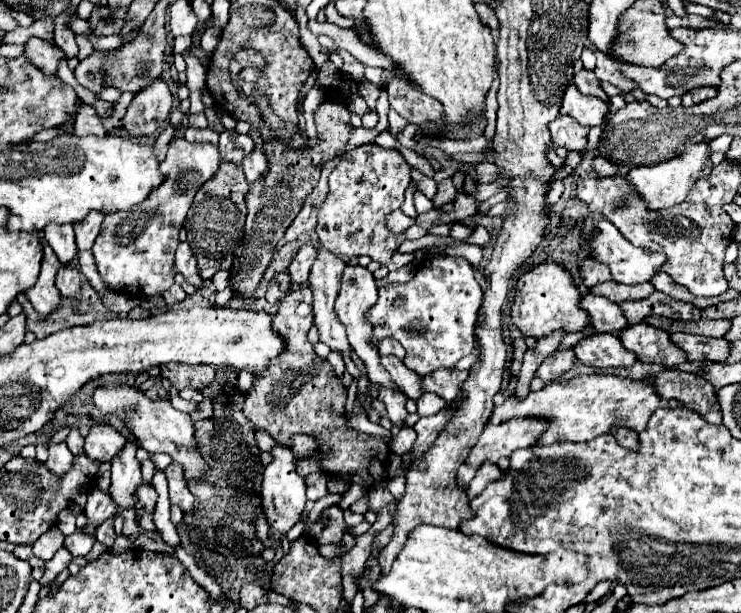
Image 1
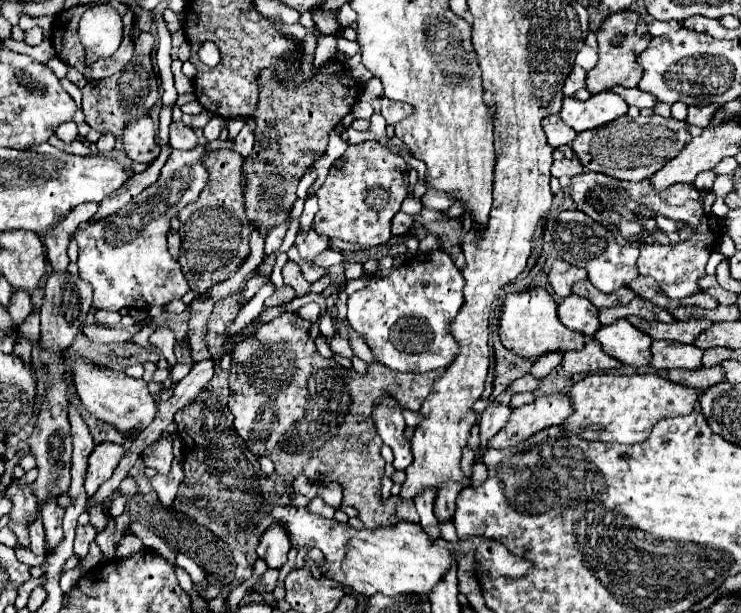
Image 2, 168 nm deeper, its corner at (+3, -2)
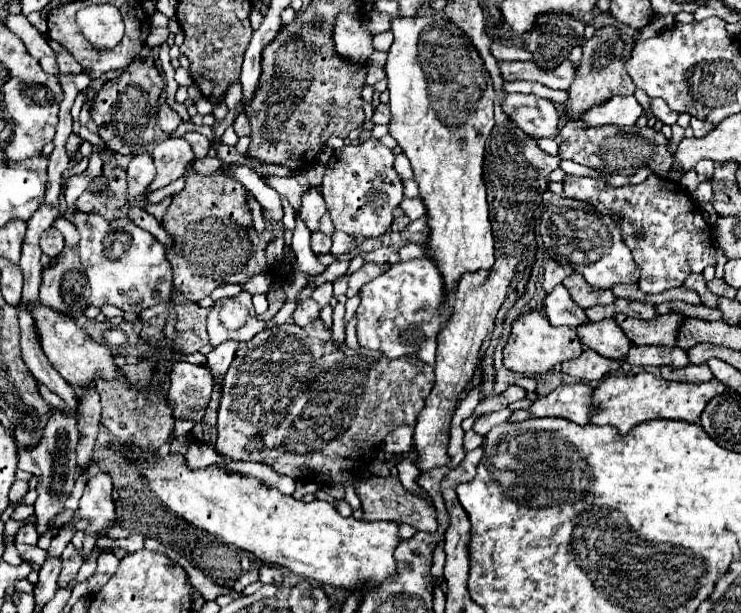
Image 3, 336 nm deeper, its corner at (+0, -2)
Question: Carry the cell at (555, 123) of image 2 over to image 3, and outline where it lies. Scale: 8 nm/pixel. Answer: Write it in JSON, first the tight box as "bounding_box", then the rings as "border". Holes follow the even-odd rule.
{"bounding_box":[501,94,559,138],"border":[[[507,94],[501,108],[525,134],[537,138],[557,138],[559,114],[551,100],[535,94]]]}

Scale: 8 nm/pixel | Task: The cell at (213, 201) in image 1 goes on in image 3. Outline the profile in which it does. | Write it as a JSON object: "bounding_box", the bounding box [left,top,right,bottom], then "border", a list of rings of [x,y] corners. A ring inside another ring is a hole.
{"bounding_box":[161,168,279,302],"border":[[[187,168],[187,184],[185,188],[173,198],[171,206],[167,208],[165,216],[161,218],[163,228],[173,238],[171,248],[167,248],[167,260],[173,270],[173,286],[191,302],[199,302],[201,298],[209,296],[215,288],[223,284],[243,284],[251,280],[255,274],[279,274],[277,268],[267,266],[267,244],[275,240],[275,228],[271,222],[265,222],[265,228],[261,232],[255,230],[251,210],[247,204],[249,192],[235,180],[223,176],[221,172],[215,172],[211,176],[195,174],[191,168]]]}

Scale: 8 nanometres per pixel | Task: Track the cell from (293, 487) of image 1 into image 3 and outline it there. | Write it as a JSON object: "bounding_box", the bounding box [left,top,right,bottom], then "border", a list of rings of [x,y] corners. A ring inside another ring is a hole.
{"bounding_box":[259,564,283,586],"border":[[[261,564],[259,568],[259,580],[263,584],[273,584],[273,586],[281,586],[283,584],[283,576],[281,576],[281,570],[279,568],[271,568],[267,564]]]}

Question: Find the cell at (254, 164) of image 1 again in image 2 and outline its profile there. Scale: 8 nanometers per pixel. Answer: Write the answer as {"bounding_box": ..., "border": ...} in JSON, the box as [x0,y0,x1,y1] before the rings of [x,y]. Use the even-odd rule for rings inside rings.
{"bounding_box":[234,126,254,158],"border":[[[244,126],[242,132],[234,138],[234,150],[240,152],[240,156],[248,158],[252,154],[252,148],[254,148],[254,134],[248,126]]]}

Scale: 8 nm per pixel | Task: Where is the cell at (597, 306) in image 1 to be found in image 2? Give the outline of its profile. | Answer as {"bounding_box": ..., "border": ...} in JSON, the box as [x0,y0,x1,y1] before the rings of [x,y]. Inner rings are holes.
{"bounding_box":[558,294,602,338],"border":[[[570,294],[562,300],[558,306],[558,316],[566,328],[584,332],[588,338],[594,338],[594,334],[602,328],[598,320],[598,308],[590,300],[576,294]]]}

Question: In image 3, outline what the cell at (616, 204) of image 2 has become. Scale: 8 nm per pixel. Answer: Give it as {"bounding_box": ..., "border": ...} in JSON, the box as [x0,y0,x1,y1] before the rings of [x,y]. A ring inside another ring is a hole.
{"bounding_box":[563,176,717,294],"border":[[[565,176],[563,196],[579,202],[587,202],[599,212],[623,212],[623,218],[615,218],[623,232],[623,240],[633,252],[637,266],[641,268],[641,278],[637,282],[639,290],[645,294],[659,294],[669,288],[677,288],[689,274],[703,272],[705,266],[717,264],[717,248],[711,240],[711,228],[705,218],[693,208],[689,196],[671,180],[649,176],[637,186],[615,188],[597,178],[585,176]]]}

